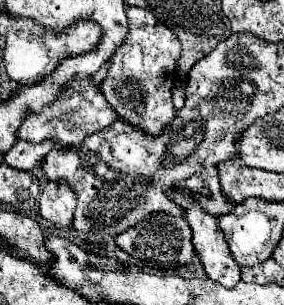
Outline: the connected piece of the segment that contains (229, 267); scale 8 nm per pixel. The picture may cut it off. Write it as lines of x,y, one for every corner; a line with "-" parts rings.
191,176
191,178
179,182
179,184
177,184
177,192
169,192
169,196
171,196
177,204
185,206
185,220
189,222
189,226
191,226
191,230
193,230
193,246
195,246
201,262
203,262
203,268
205,268
207,276
209,276
211,280
227,286
227,288
233,288
233,286
239,282
241,274
239,274
237,262
233,260
233,256
231,256
231,252
229,252
229,246
227,246
227,242
225,242
225,236
223,236
223,232
221,232
221,228
219,228
219,224
217,224
217,218
215,218
215,216
209,216
207,212
203,212
197,202
193,202
191,198
187,198
187,196
183,194
183,190
201,192
201,194
209,194
209,190
203,186
203,182
199,180
199,176

